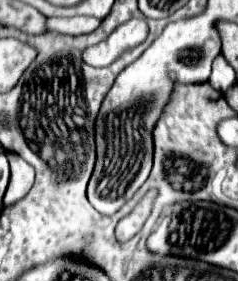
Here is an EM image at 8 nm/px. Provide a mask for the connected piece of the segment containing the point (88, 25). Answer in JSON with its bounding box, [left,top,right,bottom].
[45,18,101,36]

